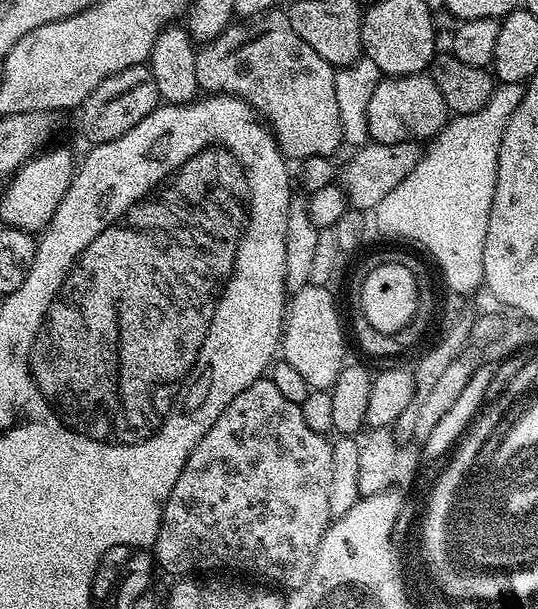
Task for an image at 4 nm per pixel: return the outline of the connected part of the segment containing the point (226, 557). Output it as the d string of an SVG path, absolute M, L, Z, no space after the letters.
M264 376L258 378L253 384L249 384L249 388L245 388L245 392L241 392L241 396L233 396L233 400L225 408L225 412L221 412L221 416L217 416L217 420L209 428L209 432L205 432L205 436L201 436L201 440L193 448L193 452L185 460L185 468L181 468L181 476L177 476L177 484L173 484L173 492L169 492L169 500L163 505L163 515L161 516L161 524L159 525L159 535L153 547L153 557L160 571L168 570L175 576L195 576L198 570L236 570L239 574L252 574L255 578L264 578L264 583L270 584L272 587L278 588L283 592L290 592L301 588L301 584L305 584L305 580L309 576L309 572L313 568L313 560L317 560L317 548L321 548L321 536L325 536L328 526L331 525L333 519L329 508L329 490L333 482L333 445L326 437L317 432L313 432L313 428L309 428L309 424L305 424L305 416L301 416L301 405L298 402L289 400L277 388L277 384L271 382L270 377Z

